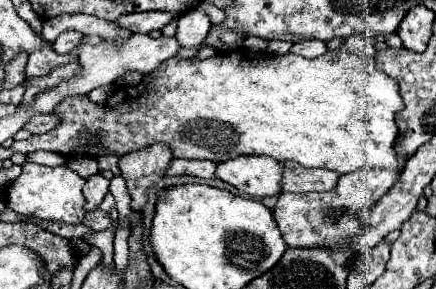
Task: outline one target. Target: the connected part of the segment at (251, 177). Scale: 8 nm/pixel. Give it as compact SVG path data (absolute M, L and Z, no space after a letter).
M239 155L217 163L215 177L239 189L247 197L269 197L281 193L283 167L277 159Z

